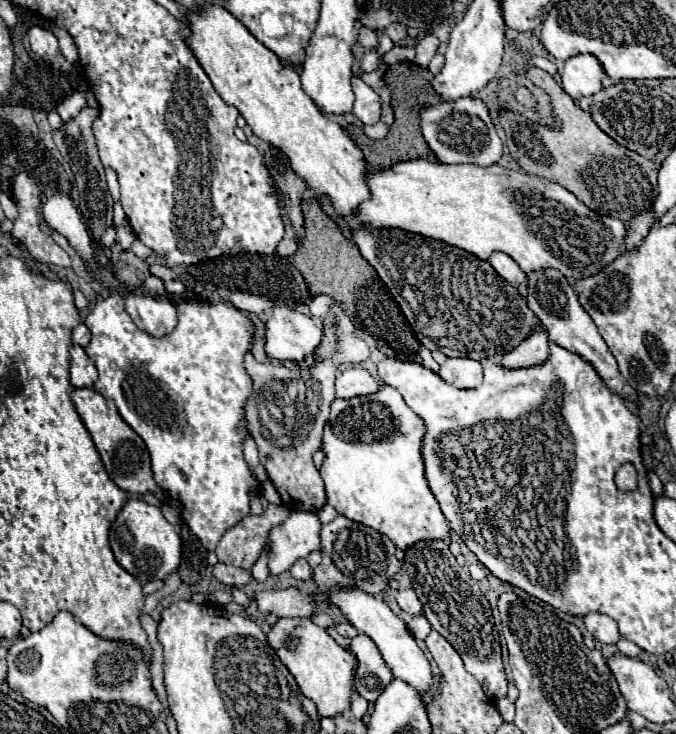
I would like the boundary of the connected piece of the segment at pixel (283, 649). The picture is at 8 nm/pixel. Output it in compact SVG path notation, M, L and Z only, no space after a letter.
M279 618L271 632L267 634L271 648L277 652L279 660L293 674L299 690L315 702L319 716L335 718L351 706L353 694L353 672L357 666L355 656L341 648L325 628L319 628L311 618Z

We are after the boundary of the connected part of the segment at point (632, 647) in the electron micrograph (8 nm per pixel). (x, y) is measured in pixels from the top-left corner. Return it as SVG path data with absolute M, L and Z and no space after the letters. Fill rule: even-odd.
M619 640L617 642L617 648L625 654L625 656L631 656L631 658L635 658L635 656L639 656L643 650L637 646L637 644L633 644L633 642L629 642L629 640Z

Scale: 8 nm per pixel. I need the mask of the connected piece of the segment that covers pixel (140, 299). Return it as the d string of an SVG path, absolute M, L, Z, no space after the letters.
M129 292L125 296L125 310L141 330L153 336L165 336L177 324L177 310L171 302L159 302L145 294Z

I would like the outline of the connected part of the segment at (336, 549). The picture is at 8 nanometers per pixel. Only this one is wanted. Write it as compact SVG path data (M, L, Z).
M337 516L321 528L321 564L313 568L313 582L323 590L359 588L369 590L369 594L381 594L389 586L389 580L401 570L395 550L395 544L385 534Z

